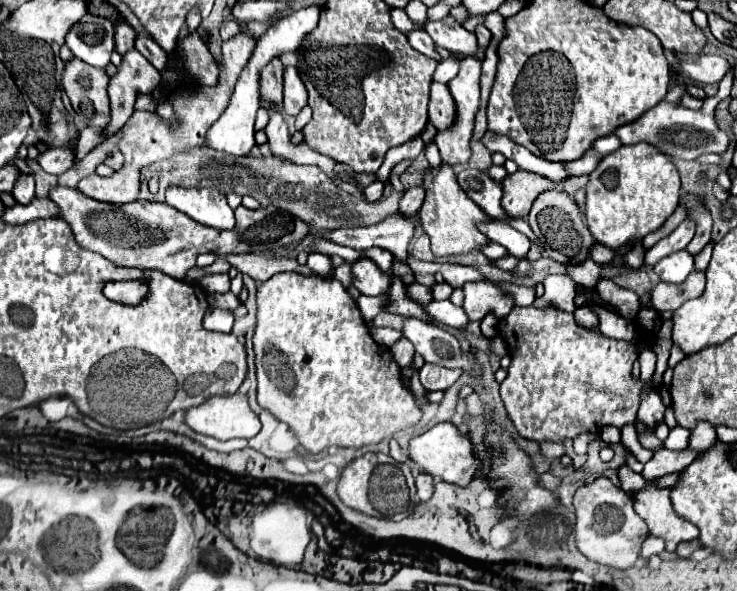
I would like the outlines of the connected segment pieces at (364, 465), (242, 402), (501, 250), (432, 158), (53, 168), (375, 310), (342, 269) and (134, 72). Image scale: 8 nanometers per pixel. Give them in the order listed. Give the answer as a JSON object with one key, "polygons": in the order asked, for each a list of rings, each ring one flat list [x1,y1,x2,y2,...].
{"polygons":[[[364,454,342,470,342,478,338,482,340,500,348,508,358,510,368,516,382,516,368,500,368,482,376,466,378,466,376,454]],[[214,396,212,400,190,408,184,418,186,426,198,434,218,440,252,438,260,432,262,424,248,408,246,396]],[[494,242,484,244,484,248,480,248,480,250,482,250,482,254,484,254,486,258,490,258,490,260,498,260,498,258,502,258,502,256,506,256,506,254,508,254,504,246,494,244]],[[431,142,425,145,424,151,430,166,434,168,440,168,442,165,442,159,438,161,438,158,441,157,437,145,434,142]],[[56,148,56,150,44,150,38,154,38,164,44,172,60,176,74,164,74,152,68,148]],[[388,294,372,297,360,295,358,297,356,303,366,323,372,321,380,312,382,312,387,299]],[[348,262,338,266,334,272,334,278,338,278,344,284,344,288,350,288,352,286,352,266]],[[128,50,122,56,118,72,108,82,108,96,112,118,106,126,106,134,114,136,134,112,138,94,150,94,160,84,160,72,136,50]]]}

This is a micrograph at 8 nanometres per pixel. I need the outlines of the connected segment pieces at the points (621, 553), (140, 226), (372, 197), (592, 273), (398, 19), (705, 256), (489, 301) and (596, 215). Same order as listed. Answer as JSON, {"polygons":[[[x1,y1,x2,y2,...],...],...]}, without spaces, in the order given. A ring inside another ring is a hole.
{"polygons":[[[598,478,576,492,574,508,576,508,576,546,586,558,620,570,634,566,634,562,640,556,642,542,648,538,648,526,634,512,630,494,614,486,608,478]],[[56,186,50,190,50,200,60,208,60,218,64,218,76,242,92,252,102,254,106,260,126,266,126,268,142,268,142,270,160,270,176,280,184,278,184,274,196,264,196,258,206,252,214,252,218,256,228,254,252,254,252,252,266,252,278,246,288,246,292,242,300,242,308,236,310,224,300,218,294,218,288,212,278,212,274,206,248,210,244,206,236,208,236,228,232,230,216,230,204,226,178,210,172,210,166,204,156,202,130,202,128,204,106,204,92,198,86,198,74,188],[127,206,127,207,126,207],[160,210,160,224,158,220,152,224,142,222,142,216,158,216],[254,226,254,232,248,228]],[[378,180,374,181,372,184,367,186,363,192,366,195,366,198,370,202,375,202,382,198,383,196,384,185]],[[586,260,584,264,580,264,580,266,570,266,568,270,572,272,570,278,576,280,576,284,582,284,582,286,586,286,586,288,592,288,592,286,598,284,598,276,600,276,600,270,602,270,602,268,606,268,606,266,596,264,596,262,592,262,592,260]],[[394,8,392,10,392,22,394,22,394,26,400,30,400,32,412,32,412,30,424,30,424,24,416,24,416,22,412,22,410,18,408,18,408,14,404,12,404,10,400,10,400,8]],[[710,242,710,244,708,244,708,246,706,246,706,248,704,248,704,250,702,250,702,252,700,252,700,254,696,256,696,258,694,258,694,262,696,262,696,270,702,270,702,272,704,272,704,270,708,268,708,264,710,264,710,256,712,256,713,248,714,248,714,244]],[[468,282,464,284,464,312,470,320,482,320,492,312,498,320,510,314,514,298,500,286,490,282]],[[640,142,634,146,622,146,604,156,598,168,590,174,586,186,586,220,594,238,602,246,618,250,626,244,638,244,646,234,658,230,676,210,678,200,678,168,660,150]]]}

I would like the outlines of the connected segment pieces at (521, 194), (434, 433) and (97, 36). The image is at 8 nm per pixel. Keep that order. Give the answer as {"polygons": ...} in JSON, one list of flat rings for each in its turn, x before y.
{"polygons":[[[518,170,514,174,508,174,502,180,502,190,504,190,502,208,510,218,524,218,526,220,534,200,542,192,552,190,552,188,554,188,552,180,532,174,532,172]],[[450,422,436,424,428,432,410,440,408,458,420,466,420,472,430,476,440,476,444,482,452,482,458,486,468,486,476,472,480,470,480,462,474,458,470,450,470,440,466,434,460,434,458,428]],[[86,14,66,34,66,46,82,62,106,68,114,52,114,24,102,16]]]}

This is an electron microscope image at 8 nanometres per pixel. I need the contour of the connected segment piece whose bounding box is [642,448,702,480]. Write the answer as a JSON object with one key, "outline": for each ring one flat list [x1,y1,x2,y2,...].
{"outline":[[686,448,682,452,656,452,650,462,644,464,642,476,644,480,656,480,660,476,672,474,672,472,682,472,686,470,702,452]]}

